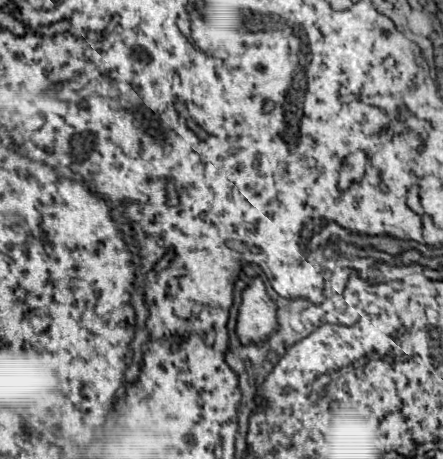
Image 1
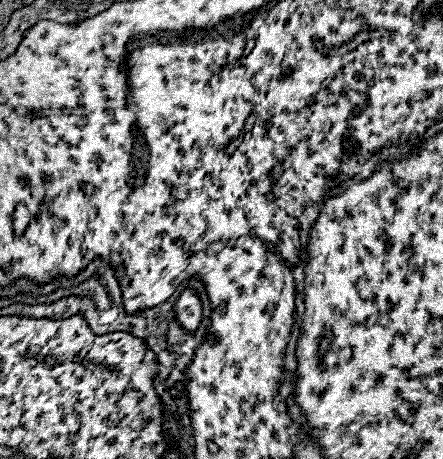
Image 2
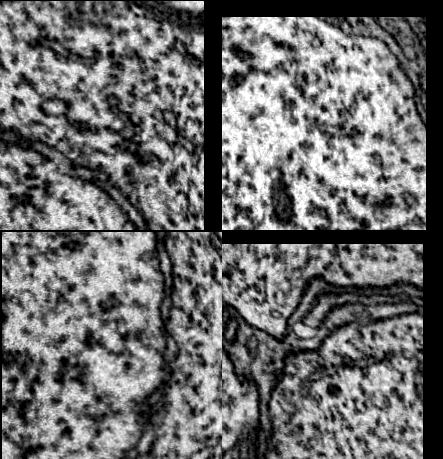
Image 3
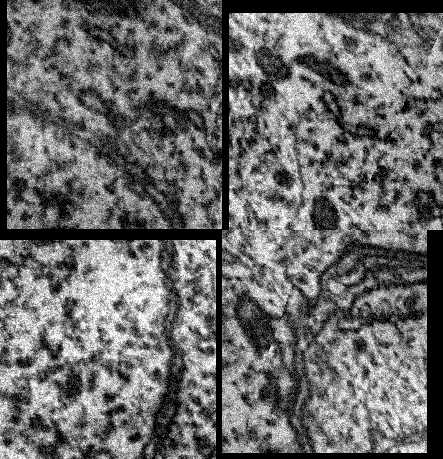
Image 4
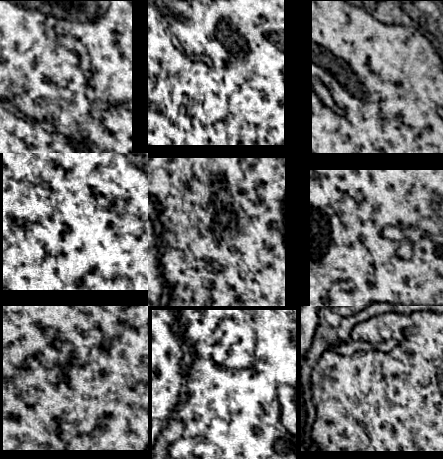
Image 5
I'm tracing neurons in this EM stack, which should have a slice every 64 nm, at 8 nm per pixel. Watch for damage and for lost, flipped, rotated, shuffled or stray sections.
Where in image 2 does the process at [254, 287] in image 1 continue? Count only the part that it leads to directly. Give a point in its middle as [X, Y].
[188, 309]

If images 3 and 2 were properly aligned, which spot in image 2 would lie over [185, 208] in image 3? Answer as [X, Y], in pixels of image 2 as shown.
[244, 208]

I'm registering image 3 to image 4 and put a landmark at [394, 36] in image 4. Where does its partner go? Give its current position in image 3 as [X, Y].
[357, 29]

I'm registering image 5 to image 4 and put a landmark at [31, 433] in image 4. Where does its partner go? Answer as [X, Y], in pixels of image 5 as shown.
[31, 413]

